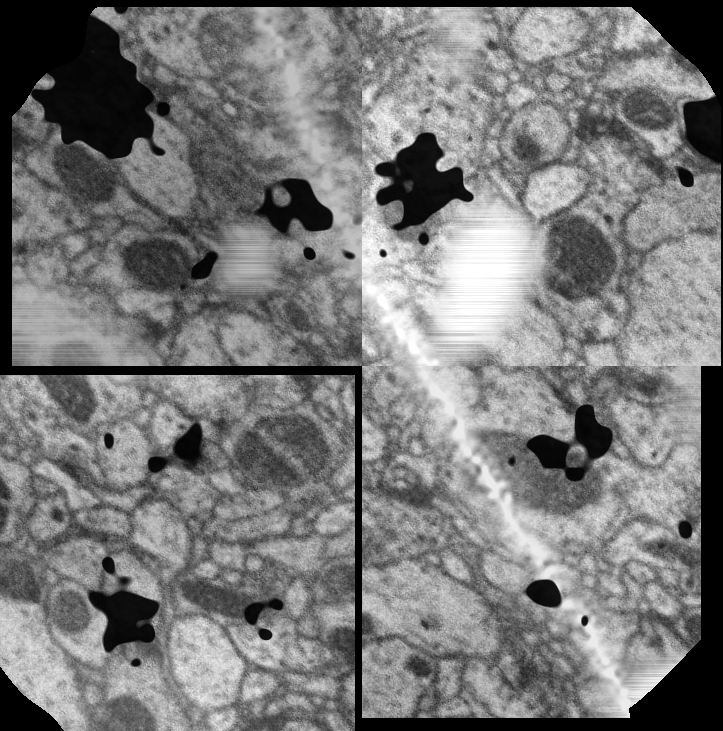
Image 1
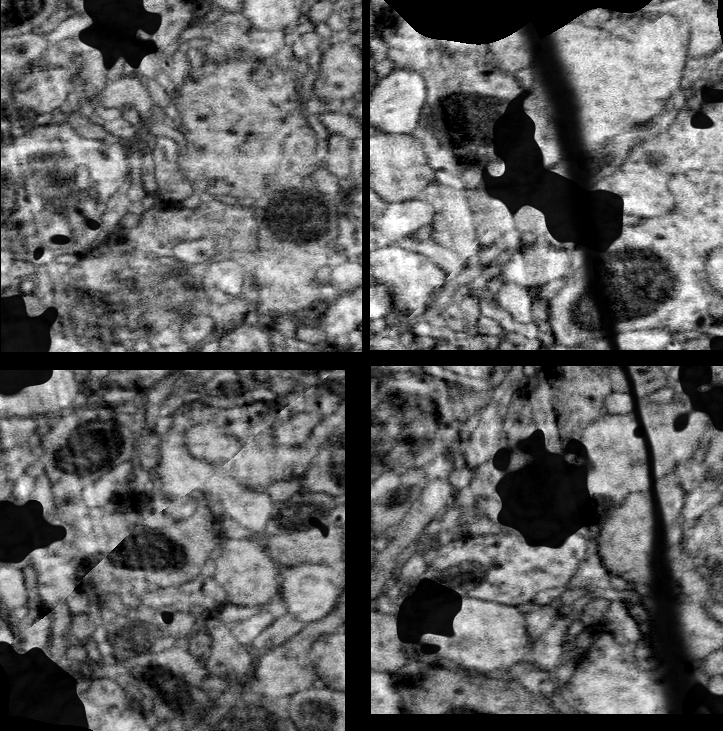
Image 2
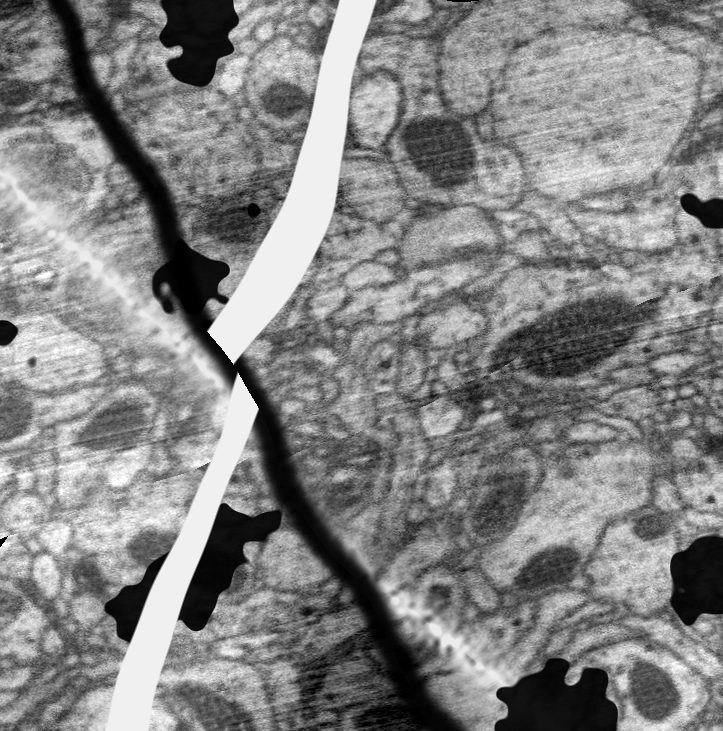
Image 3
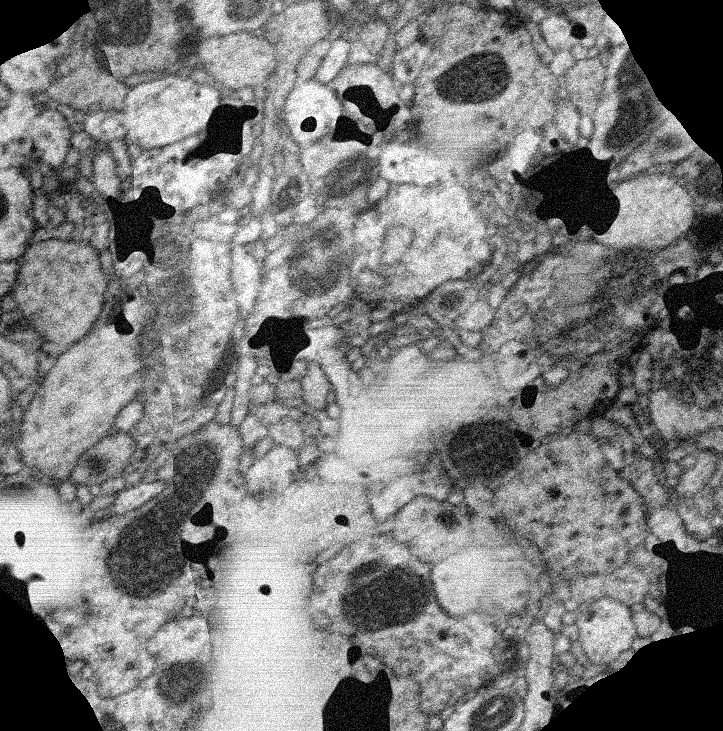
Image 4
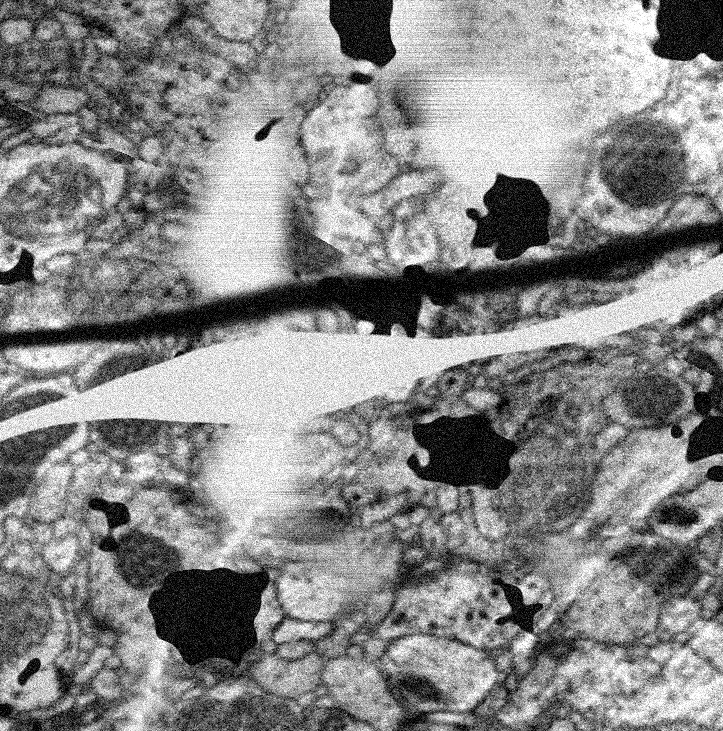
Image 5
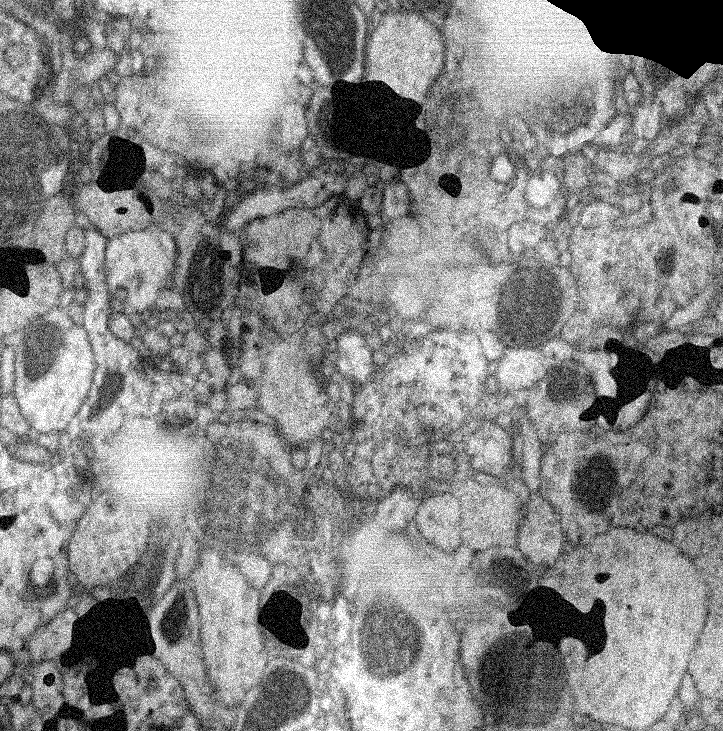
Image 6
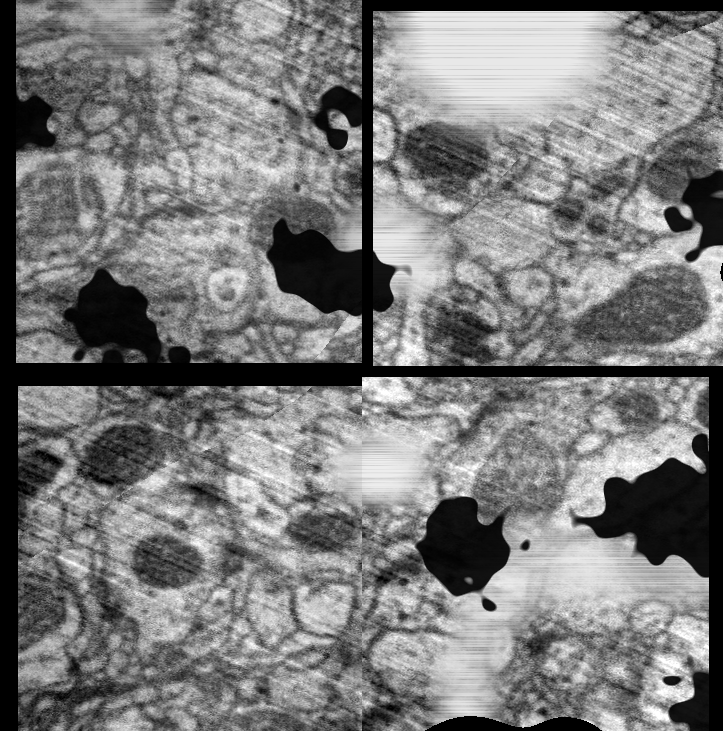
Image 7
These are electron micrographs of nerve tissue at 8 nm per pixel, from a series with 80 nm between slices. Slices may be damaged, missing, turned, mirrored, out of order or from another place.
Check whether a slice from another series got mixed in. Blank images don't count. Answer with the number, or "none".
none

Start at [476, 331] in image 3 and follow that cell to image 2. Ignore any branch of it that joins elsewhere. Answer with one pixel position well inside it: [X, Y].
[539, 264]

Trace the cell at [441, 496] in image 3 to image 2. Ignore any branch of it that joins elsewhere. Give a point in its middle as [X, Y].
[484, 441]

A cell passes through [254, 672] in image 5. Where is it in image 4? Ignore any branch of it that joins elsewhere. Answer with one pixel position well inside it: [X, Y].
[290, 31]

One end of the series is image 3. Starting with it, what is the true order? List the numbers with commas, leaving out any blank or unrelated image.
3, 1, 2, 4, 7, 5, 6

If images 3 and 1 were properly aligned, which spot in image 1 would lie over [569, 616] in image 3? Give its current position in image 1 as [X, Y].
[323, 687]

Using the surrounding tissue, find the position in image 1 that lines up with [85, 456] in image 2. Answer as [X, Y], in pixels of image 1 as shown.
[149, 263]

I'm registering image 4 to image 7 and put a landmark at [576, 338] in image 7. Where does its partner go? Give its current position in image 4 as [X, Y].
[201, 459]

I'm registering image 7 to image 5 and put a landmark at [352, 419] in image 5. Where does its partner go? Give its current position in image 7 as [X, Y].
[361, 425]

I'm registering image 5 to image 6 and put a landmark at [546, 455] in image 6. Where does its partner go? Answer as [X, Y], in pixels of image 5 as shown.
[413, 160]

